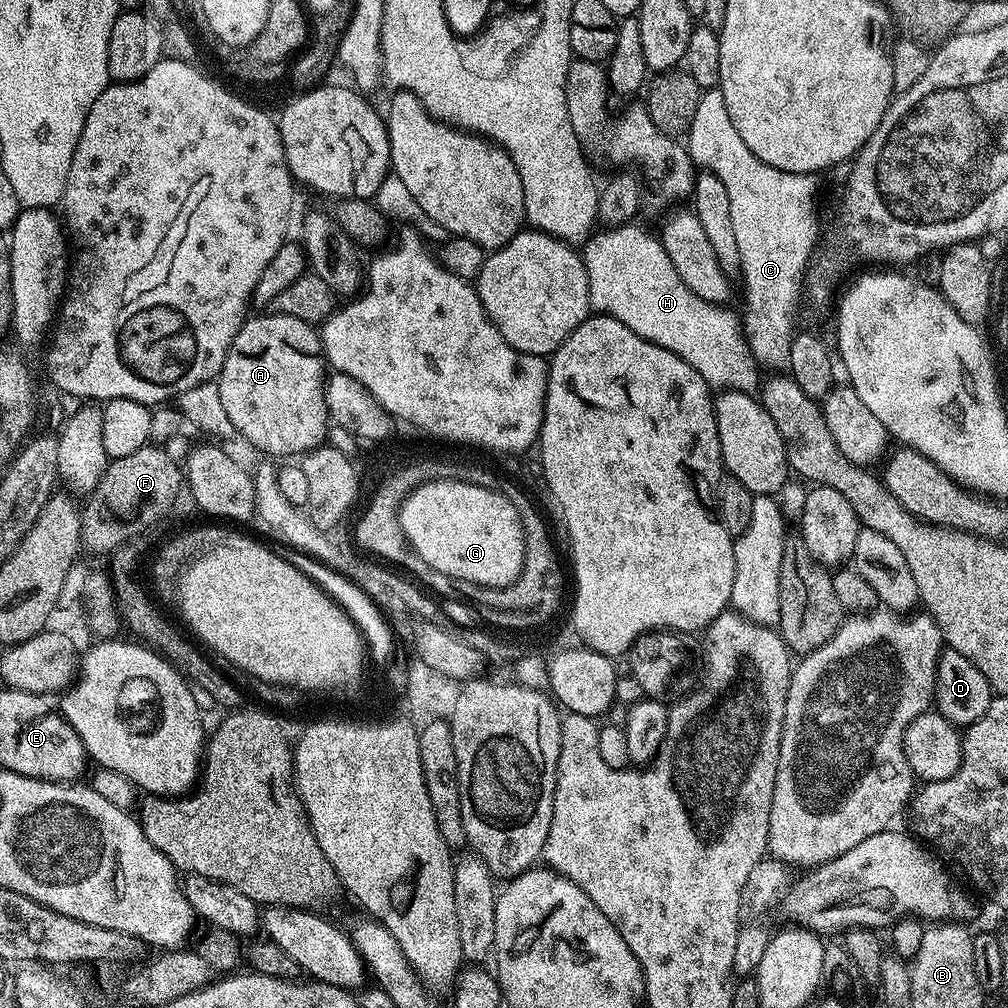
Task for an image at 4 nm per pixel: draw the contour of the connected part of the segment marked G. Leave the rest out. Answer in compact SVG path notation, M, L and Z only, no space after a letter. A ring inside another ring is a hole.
M427 479L413 489L399 506L400 531L408 540L412 551L434 570L465 582L484 587L506 587L514 582L522 570L524 542L522 522L518 510L503 492L495 488L472 485L466 480Z

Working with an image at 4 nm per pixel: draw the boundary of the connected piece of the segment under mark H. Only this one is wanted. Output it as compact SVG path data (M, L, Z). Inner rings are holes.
M636 223L601 227L601 232L593 231L583 242L582 255L586 266L586 282L590 286L591 311L618 318L618 322L622 322L622 326L630 326L634 334L678 354L678 358L702 374L709 389L755 393L762 383L762 370L744 337L741 317L737 313L735 316L731 307L714 304L694 294L694 290L682 282L678 270L674 270L674 262L670 262L670 254L666 254L659 235L655 231L647 232Z

